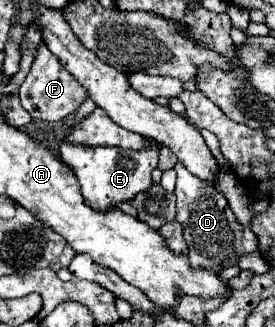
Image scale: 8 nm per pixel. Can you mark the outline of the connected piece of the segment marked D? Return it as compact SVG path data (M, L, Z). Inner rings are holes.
M182 163L176 165L176 173L176 221L184 227L188 259L194 269L206 267L214 273L220 273L224 267L236 265L242 255L258 249L258 237L252 233L250 227L244 227L236 221L232 209L228 207L228 201L218 191L214 191L210 183L196 179L190 171L182 167Z

